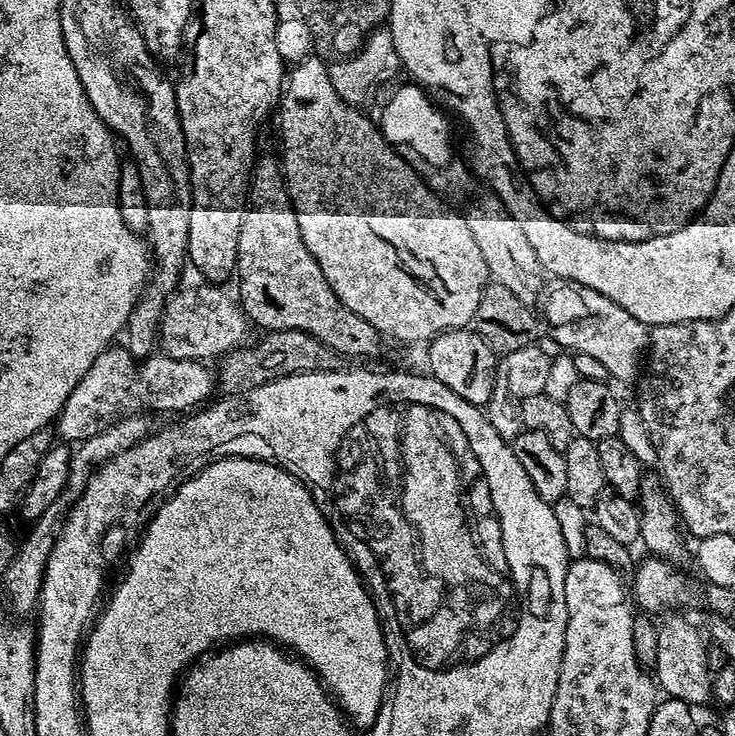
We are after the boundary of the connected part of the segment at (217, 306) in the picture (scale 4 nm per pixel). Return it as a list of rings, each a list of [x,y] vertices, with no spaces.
[[[212,282],[201,283],[201,288],[188,288],[177,291],[176,295],[169,300],[164,308],[164,317],[160,319],[160,335],[158,337],[159,347],[163,355],[179,360],[199,360],[201,362],[212,362],[217,358],[241,347],[248,336],[250,321],[245,316],[243,309],[235,299],[232,300],[223,292],[223,287]]]

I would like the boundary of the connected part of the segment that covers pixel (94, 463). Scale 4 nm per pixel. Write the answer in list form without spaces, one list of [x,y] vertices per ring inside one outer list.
[[[144,414],[127,416],[126,418],[114,422],[114,426],[106,426],[102,434],[94,434],[94,438],[86,438],[75,445],[72,457],[70,458],[70,470],[66,478],[66,486],[62,486],[62,494],[54,498],[46,510],[46,514],[39,516],[31,525],[32,528],[16,545],[16,553],[12,559],[10,570],[2,578],[4,592],[8,595],[8,600],[12,603],[11,611],[28,612],[37,607],[40,603],[40,591],[44,585],[44,568],[50,562],[50,554],[54,554],[56,540],[62,534],[62,526],[68,517],[68,510],[78,502],[82,496],[82,490],[86,490],[86,482],[97,472],[100,467],[110,458],[118,455],[124,447],[129,448],[138,442],[148,439],[150,429],[148,429],[149,417]]]

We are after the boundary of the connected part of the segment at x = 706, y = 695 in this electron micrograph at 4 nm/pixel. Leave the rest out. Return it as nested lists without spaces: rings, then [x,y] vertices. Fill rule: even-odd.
[[[680,612],[663,617],[658,627],[658,650],[653,664],[654,676],[659,689],[671,699],[684,701],[694,708],[711,701],[713,675],[706,662],[707,643],[697,628]]]

